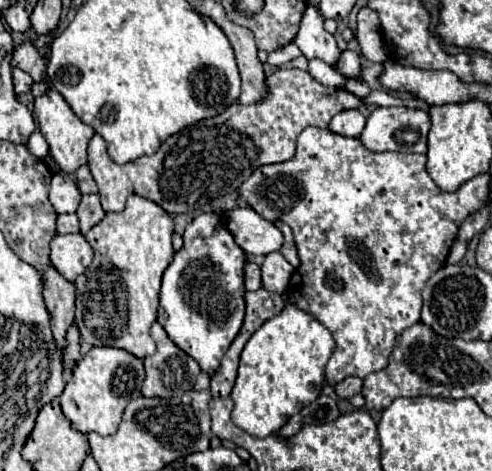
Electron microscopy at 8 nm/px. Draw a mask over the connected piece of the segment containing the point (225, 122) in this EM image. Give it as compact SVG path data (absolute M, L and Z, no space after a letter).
M280 69L266 79L270 95L252 105L232 103L224 113L198 121L168 137L158 153L118 165L108 157L106 141L96 133L88 145L88 167L100 189L104 211L122 211L130 193L158 203L166 213L192 213L204 209L218 197L234 193L250 173L268 163L288 161L296 151L298 133L308 127L328 127L330 119L344 111L362 107L362 99L348 89L324 87L308 71Z

